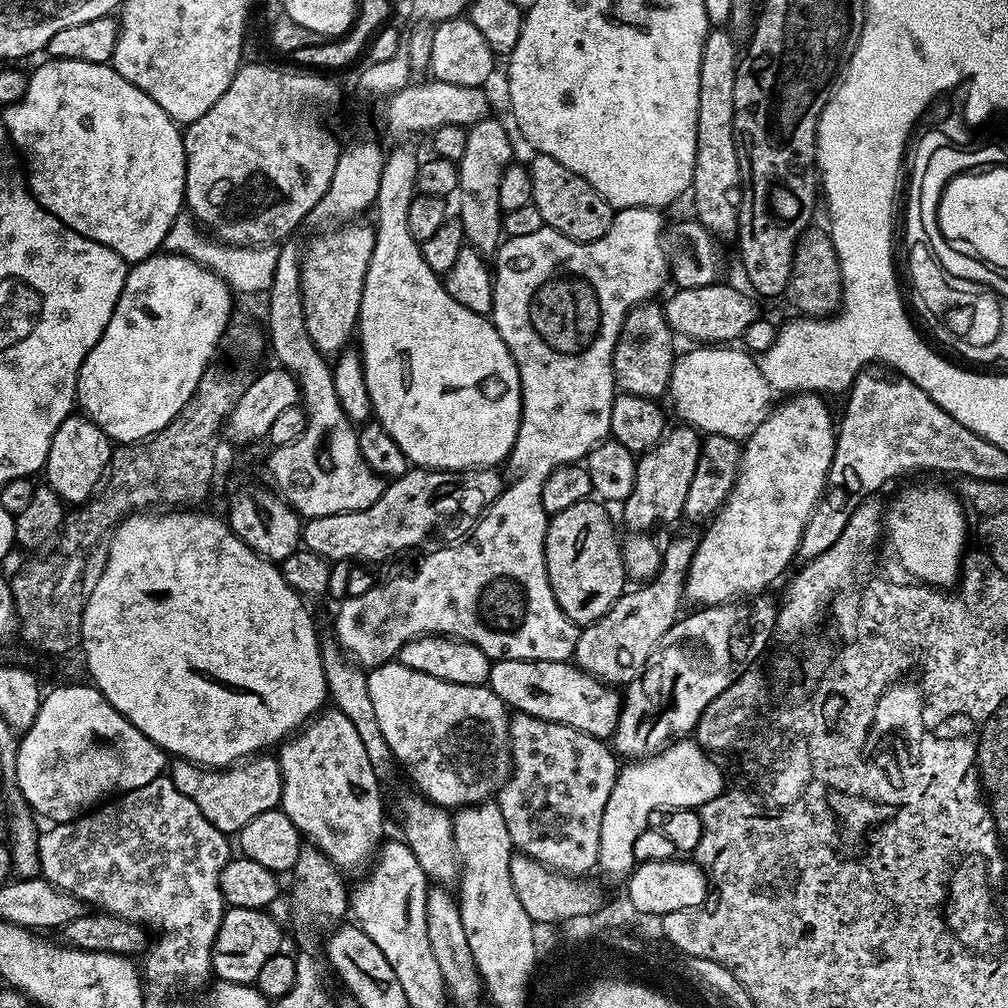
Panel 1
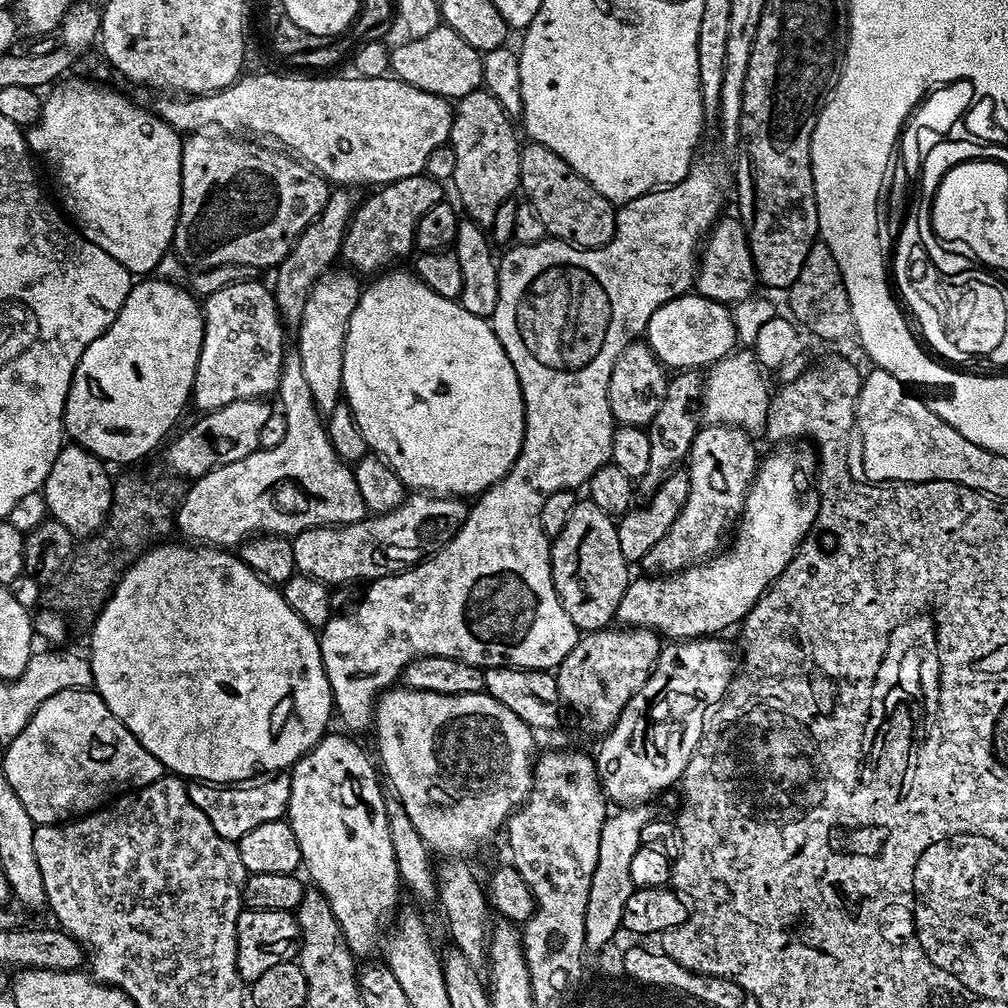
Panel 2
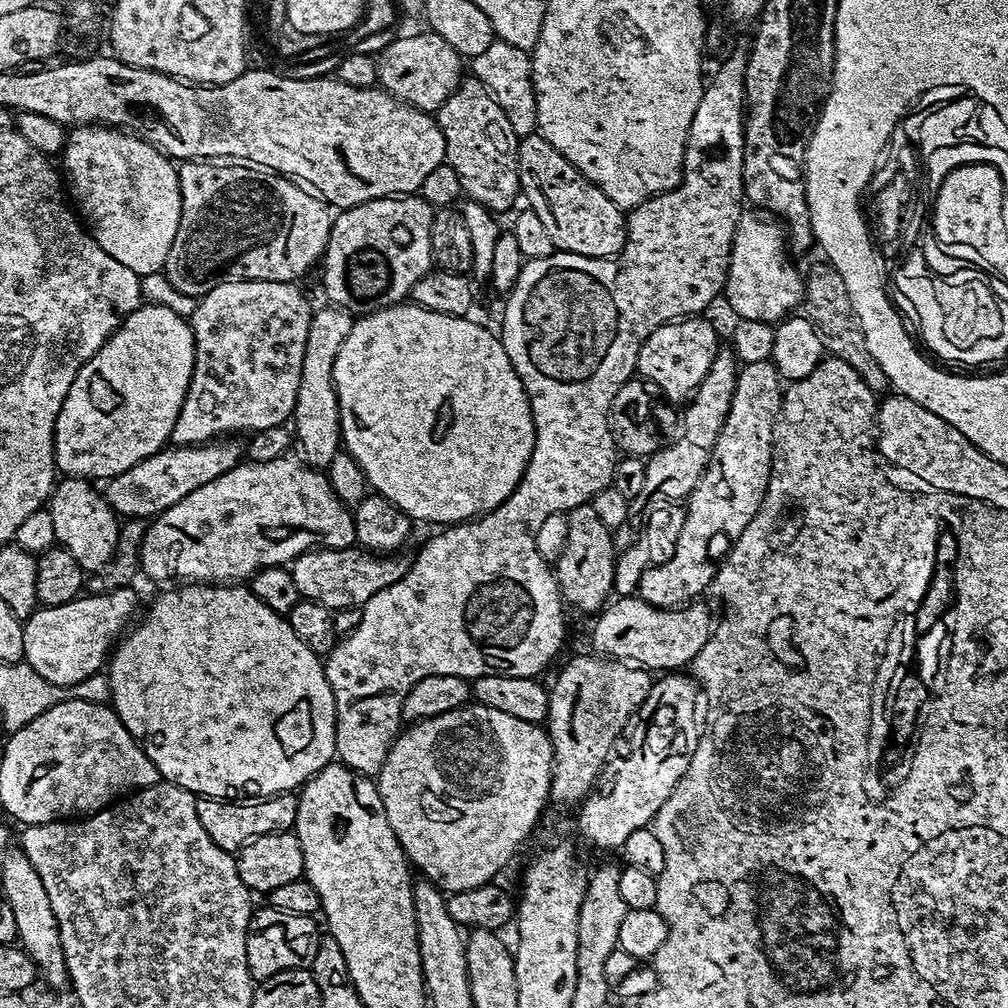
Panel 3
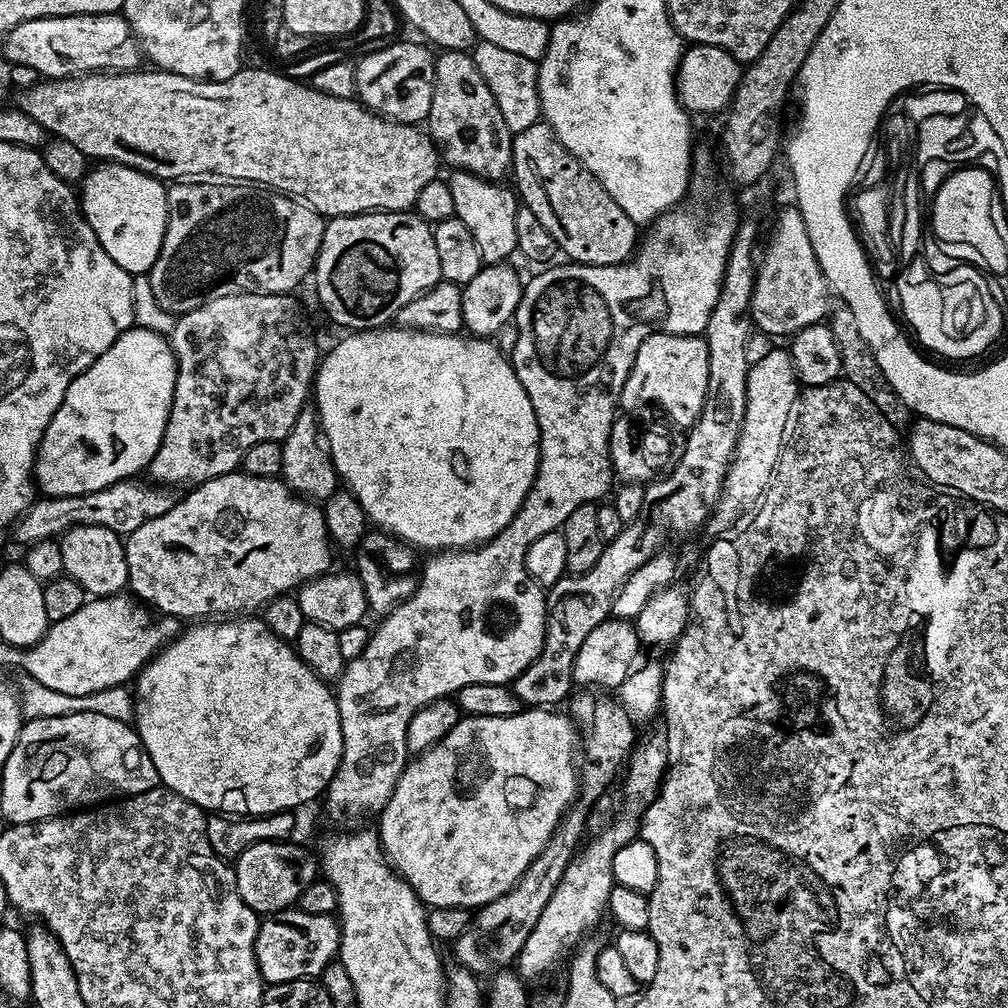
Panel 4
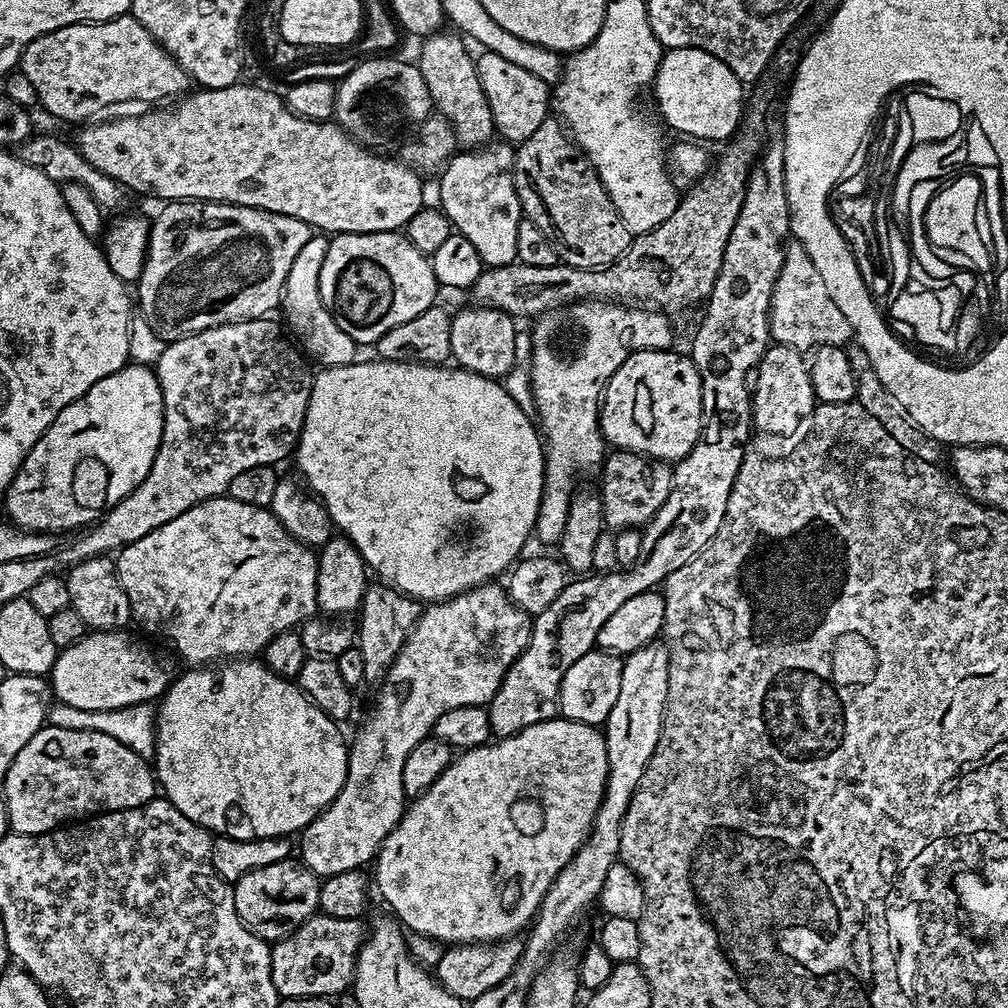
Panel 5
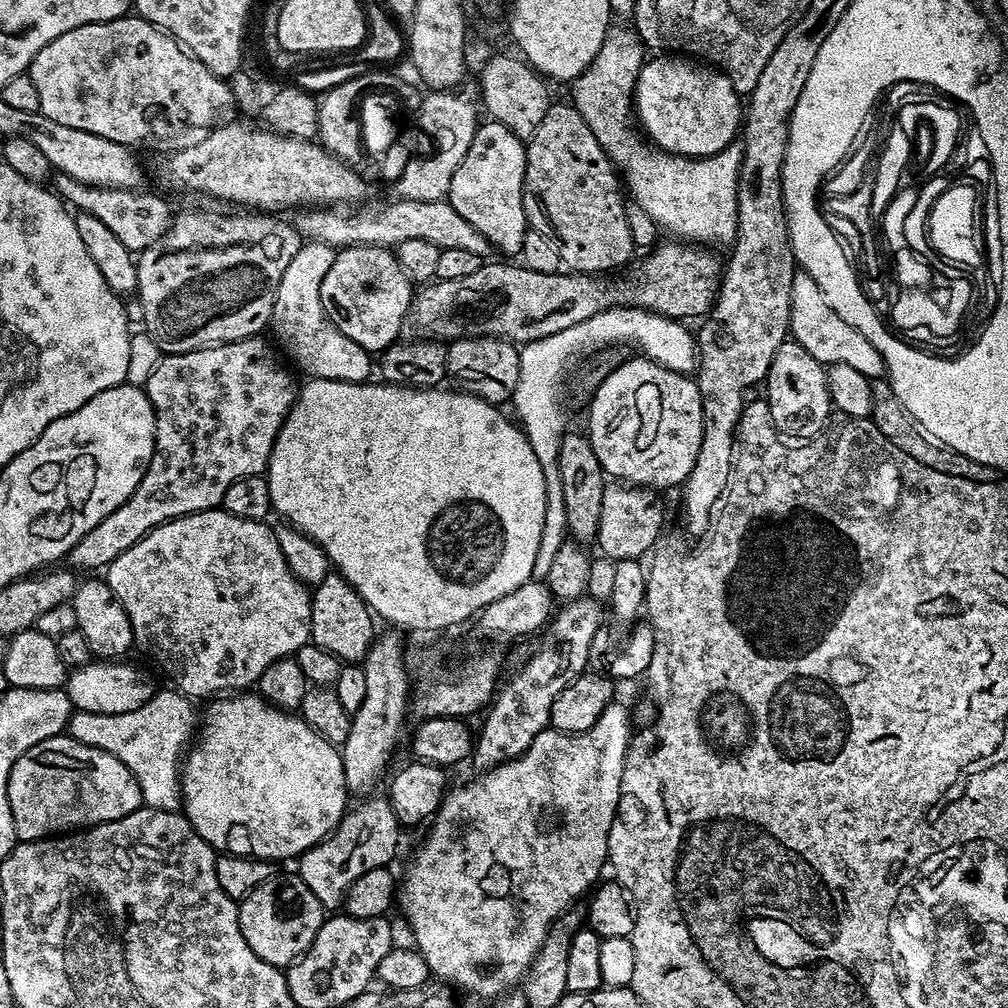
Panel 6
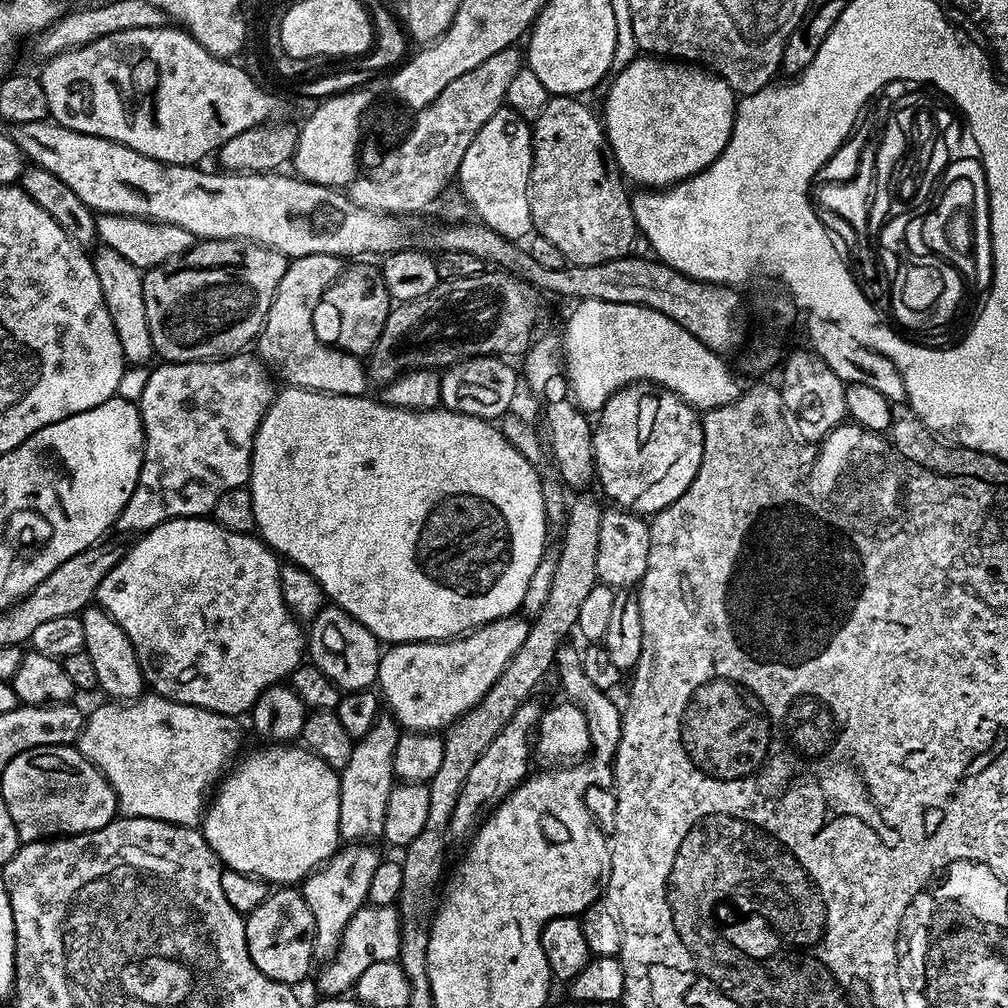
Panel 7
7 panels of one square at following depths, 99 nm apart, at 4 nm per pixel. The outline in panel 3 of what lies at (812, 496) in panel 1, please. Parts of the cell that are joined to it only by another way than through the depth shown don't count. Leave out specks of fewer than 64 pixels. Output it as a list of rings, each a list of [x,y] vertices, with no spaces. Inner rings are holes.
[[[639,595],[613,599],[595,617],[592,644],[597,653],[617,662],[631,662],[645,670],[680,670],[683,664],[691,665],[697,654],[712,637],[714,616],[708,613],[704,602],[692,602],[679,608],[655,608]]]

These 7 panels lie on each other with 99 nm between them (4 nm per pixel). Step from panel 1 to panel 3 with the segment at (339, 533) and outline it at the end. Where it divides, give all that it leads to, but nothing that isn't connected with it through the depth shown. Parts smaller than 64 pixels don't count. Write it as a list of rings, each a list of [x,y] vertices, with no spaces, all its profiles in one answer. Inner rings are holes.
[[[321,548],[304,552],[290,565],[294,584],[303,599],[318,601],[333,612],[346,608],[361,607],[384,585],[393,584],[398,578],[392,558],[377,559],[367,550],[350,548]],[[376,560],[380,560],[376,564]]]

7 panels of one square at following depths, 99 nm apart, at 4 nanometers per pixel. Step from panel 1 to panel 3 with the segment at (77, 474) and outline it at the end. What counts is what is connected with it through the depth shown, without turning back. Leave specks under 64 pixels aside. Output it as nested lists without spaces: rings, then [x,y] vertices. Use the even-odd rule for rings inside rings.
[[[78,476],[61,479],[53,487],[50,503],[46,508],[54,522],[55,543],[76,559],[78,566],[85,574],[99,574],[112,563],[116,554],[116,547],[120,541],[120,529],[122,527],[121,517],[117,516],[116,511],[108,505],[107,495],[102,494],[101,489],[99,492],[96,488],[99,487],[93,481]]]

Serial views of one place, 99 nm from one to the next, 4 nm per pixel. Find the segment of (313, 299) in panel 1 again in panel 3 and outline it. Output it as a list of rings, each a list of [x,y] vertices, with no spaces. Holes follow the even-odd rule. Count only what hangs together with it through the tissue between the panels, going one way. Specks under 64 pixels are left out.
[[[335,306],[317,307],[312,314],[310,334],[306,338],[306,358],[302,358],[302,376],[299,379],[298,398],[292,415],[294,436],[302,448],[303,459],[315,468],[327,469],[342,446],[340,403],[333,384],[334,362],[346,334],[350,334],[354,323],[353,313]]]

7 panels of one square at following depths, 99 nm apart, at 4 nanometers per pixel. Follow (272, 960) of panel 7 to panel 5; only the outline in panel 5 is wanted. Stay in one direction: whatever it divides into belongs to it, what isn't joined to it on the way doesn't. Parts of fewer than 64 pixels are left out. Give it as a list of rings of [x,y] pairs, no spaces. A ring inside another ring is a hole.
[[[293,860],[261,863],[249,868],[235,881],[232,889],[234,906],[245,924],[257,926],[256,924],[272,924],[275,920],[303,922],[319,909],[321,881],[303,863]]]

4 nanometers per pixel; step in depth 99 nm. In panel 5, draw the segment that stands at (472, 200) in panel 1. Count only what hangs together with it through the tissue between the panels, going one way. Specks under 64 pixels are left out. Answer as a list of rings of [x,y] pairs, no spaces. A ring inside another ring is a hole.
[[[441,30],[421,43],[424,45],[420,48],[418,67],[422,78],[426,78],[432,107],[452,127],[455,143],[460,143],[465,149],[476,150],[493,139],[496,126],[492,121],[491,108],[483,92],[473,53],[468,53],[469,45],[455,31],[449,31]]]

